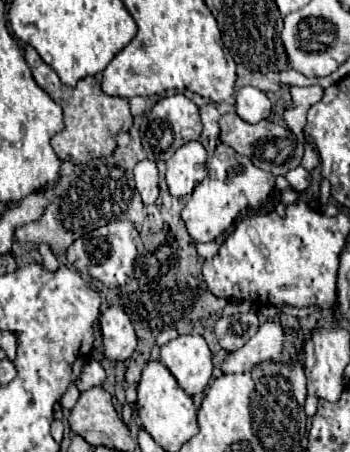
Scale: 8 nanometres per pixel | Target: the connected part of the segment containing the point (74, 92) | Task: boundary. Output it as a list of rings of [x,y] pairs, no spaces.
[[[25,46],[25,60],[33,72],[35,82],[63,108],[65,116],[65,128],[53,136],[51,146],[57,152],[61,160],[69,160],[73,164],[85,164],[93,158],[103,158],[113,154],[115,150],[115,136],[119,132],[127,132],[133,124],[129,104],[121,96],[107,96],[101,90],[101,84],[95,76],[85,76],[79,80],[75,88],[65,86],[59,76],[41,60],[41,56],[35,52],[35,48]]]

